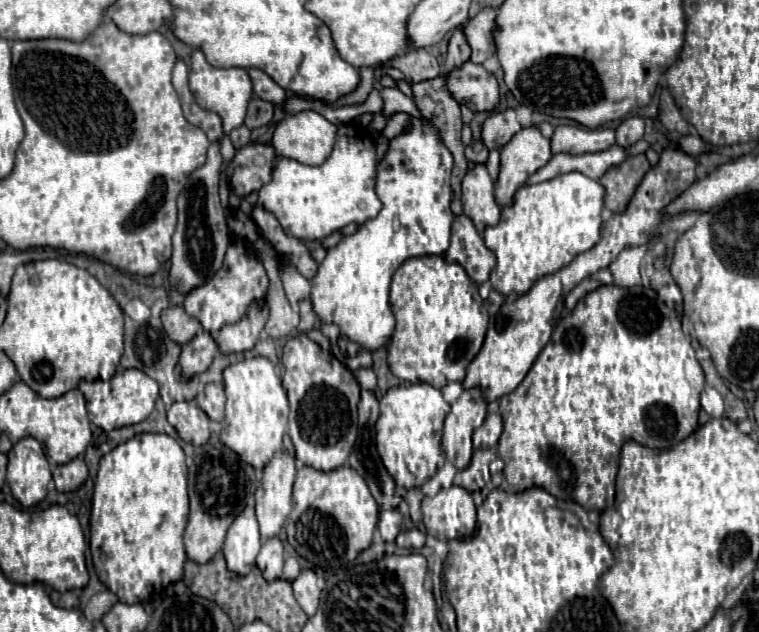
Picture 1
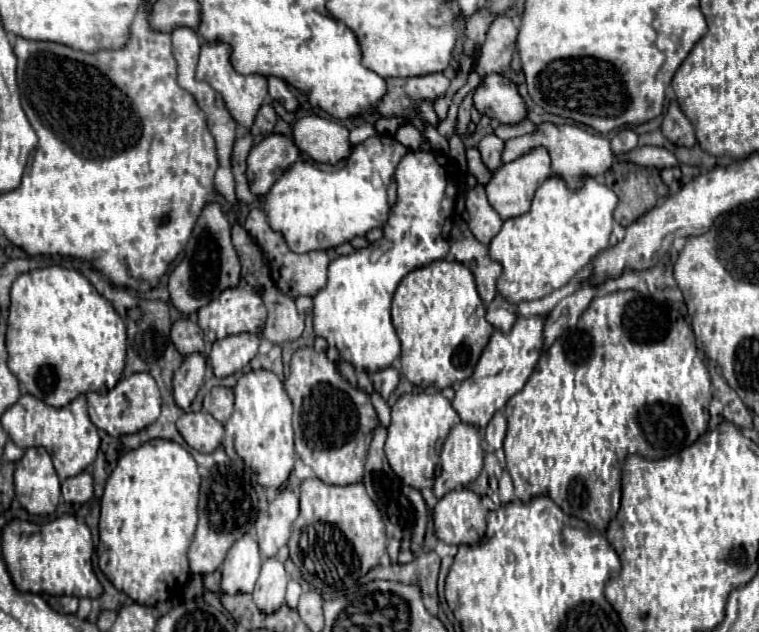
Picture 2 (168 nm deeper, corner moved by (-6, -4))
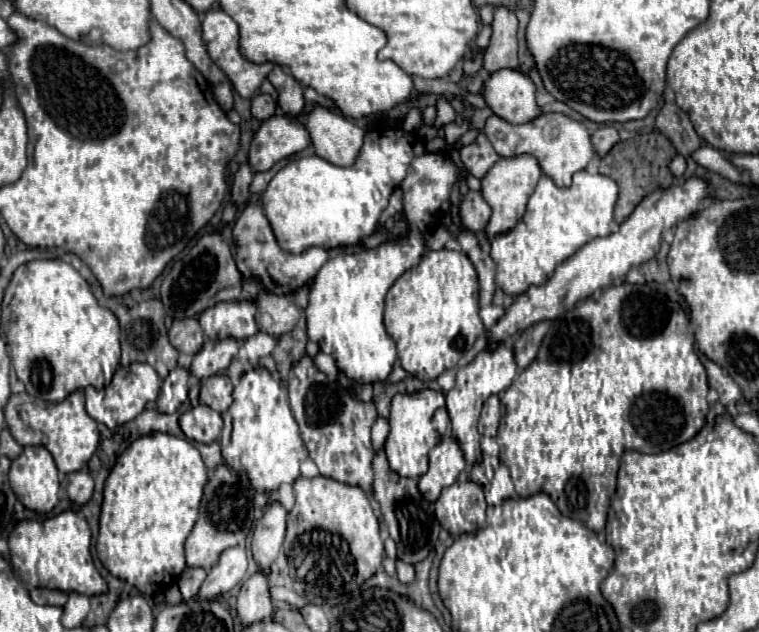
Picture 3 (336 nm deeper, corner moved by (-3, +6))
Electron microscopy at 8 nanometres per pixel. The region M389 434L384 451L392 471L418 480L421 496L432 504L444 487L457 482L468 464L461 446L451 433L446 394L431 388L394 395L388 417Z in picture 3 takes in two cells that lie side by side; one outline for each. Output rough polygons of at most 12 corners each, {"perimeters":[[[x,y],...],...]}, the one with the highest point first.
{"perimeters":[[[446,394],[394,395],[384,451],[392,471],[418,480],[451,433]],[[450,433],[428,453],[418,478],[421,496],[432,504],[467,466]]]}

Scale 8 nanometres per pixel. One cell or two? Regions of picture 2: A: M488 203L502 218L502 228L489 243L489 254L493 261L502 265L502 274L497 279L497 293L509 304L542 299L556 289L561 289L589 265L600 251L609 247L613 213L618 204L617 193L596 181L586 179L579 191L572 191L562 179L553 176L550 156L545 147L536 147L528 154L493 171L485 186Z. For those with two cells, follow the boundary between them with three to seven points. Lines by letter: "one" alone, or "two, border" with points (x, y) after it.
A: two, border (551, 174), (535, 190), (531, 198), (530, 207), (526, 212), (502, 221)

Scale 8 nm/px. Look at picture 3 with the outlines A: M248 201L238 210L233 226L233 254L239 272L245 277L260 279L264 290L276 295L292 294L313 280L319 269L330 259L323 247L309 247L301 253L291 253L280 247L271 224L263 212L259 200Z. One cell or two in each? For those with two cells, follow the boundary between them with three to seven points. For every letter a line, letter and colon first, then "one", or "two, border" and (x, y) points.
A: one

